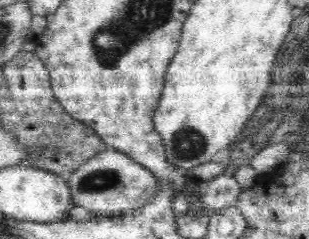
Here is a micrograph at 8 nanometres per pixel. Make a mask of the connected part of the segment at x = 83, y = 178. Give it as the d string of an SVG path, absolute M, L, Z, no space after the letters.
M113 149L94 155L78 167L66 182L75 206L103 216L114 216L141 207L151 199L158 187L156 177L144 165L126 153Z

